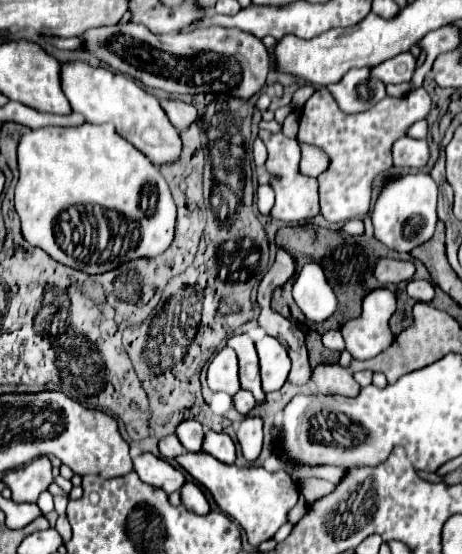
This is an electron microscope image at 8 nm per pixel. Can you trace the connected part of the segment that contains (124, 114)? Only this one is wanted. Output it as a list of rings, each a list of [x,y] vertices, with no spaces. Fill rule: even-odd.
[[[75,61],[61,65],[61,79],[65,97],[69,99],[73,111],[81,113],[87,123],[113,123],[117,133],[121,133],[123,139],[137,147],[157,167],[179,161],[183,151],[179,131],[171,125],[159,99],[143,91],[131,77]]]

